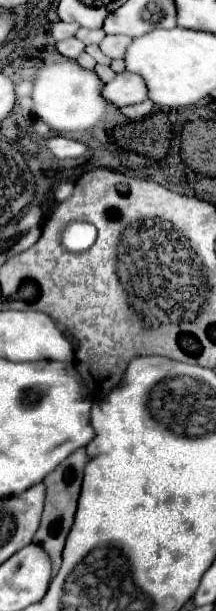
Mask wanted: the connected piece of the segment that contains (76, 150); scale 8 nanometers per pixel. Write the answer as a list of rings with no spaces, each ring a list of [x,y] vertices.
[[[66,136],[48,138],[48,148],[56,158],[80,158],[88,152],[86,144],[72,140],[72,138],[66,138]]]

